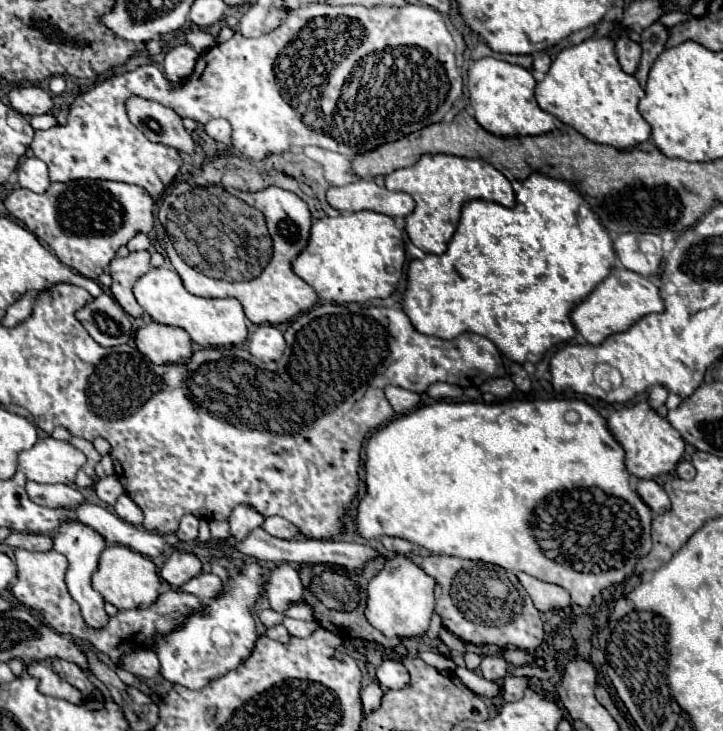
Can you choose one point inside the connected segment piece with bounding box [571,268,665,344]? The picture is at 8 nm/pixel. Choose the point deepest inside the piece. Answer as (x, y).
(622, 298)

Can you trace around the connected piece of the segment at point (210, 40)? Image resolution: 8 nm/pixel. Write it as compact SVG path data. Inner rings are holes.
M189 28L185 30L185 42L191 44L199 54L203 54L205 50L213 48L219 40L217 40L217 34L211 34L203 28Z

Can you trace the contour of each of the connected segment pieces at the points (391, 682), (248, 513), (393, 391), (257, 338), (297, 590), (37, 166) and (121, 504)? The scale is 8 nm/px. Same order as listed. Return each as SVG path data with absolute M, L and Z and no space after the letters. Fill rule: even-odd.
M387 658L379 668L377 668L377 680L381 686L389 688L389 690L399 690L403 686L409 686L409 672L405 670L405 666L401 666L401 662Z
M235 506L233 514L229 516L229 534L233 538L247 538L249 530L261 528L261 522L265 522L263 514L257 514L253 506Z
M387 386L387 388L385 388L385 396L387 396L389 404L393 406L393 410L395 410L397 414L409 412L409 410L415 408L417 402L419 402L419 394L409 392L409 390L403 390L403 388L397 388L397 386Z
M261 324L253 332L253 336L247 340L247 350L263 362L279 360L285 350L283 332L273 324Z
M289 564L275 566L265 582L265 596L275 612L285 612L291 602L303 600L303 584Z
M35 156L23 158L23 162L17 168L17 176L19 176L19 184L33 192L45 192L51 184L45 162L41 162Z
M121 494L121 498L115 502L115 514L135 526L141 526L143 522L143 514L141 514L141 508L127 496L127 494Z

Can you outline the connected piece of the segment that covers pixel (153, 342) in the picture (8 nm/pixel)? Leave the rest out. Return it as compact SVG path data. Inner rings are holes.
M149 322L135 332L135 346L155 364L185 364L191 356L191 338L183 328Z

